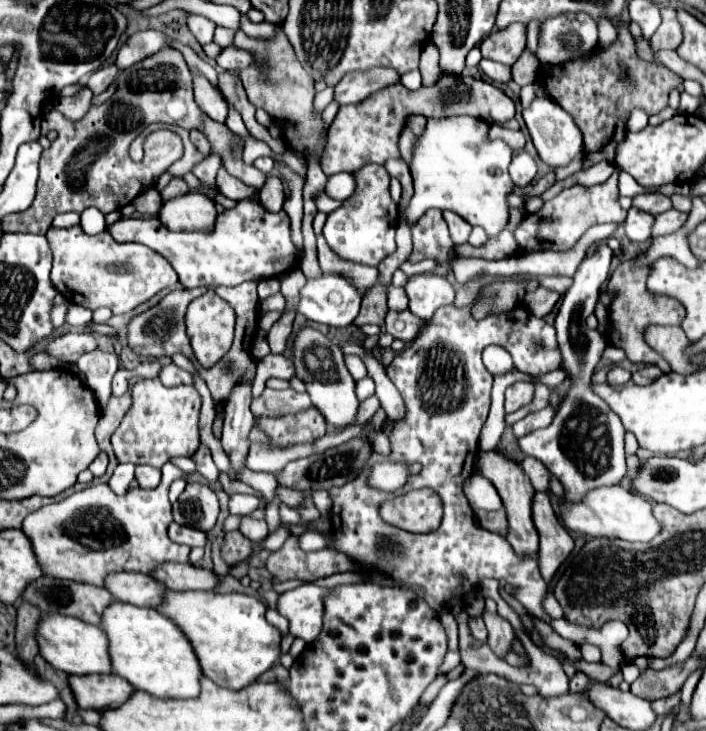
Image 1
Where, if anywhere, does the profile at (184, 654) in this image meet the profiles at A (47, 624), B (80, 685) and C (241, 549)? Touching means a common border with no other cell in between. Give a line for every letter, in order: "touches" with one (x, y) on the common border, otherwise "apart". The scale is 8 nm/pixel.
A: touches (107, 647)
B: touches (124, 679)
C: apart

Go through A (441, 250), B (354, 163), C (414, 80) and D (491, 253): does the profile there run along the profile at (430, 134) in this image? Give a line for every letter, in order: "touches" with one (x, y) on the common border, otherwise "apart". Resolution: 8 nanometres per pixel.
A: touches (423, 213)
B: touches (458, 115)
C: apart
D: touches (497, 234)

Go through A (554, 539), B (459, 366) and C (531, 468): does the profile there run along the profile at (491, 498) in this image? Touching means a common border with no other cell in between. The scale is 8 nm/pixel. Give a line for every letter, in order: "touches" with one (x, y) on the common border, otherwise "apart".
A: apart
B: touches (465, 494)
C: apart

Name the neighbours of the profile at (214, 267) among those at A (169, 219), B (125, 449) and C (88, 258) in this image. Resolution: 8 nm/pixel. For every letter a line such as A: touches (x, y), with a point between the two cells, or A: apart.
A: touches (188, 230)
B: apart
C: touches (147, 247)

